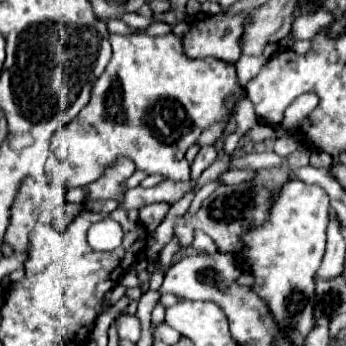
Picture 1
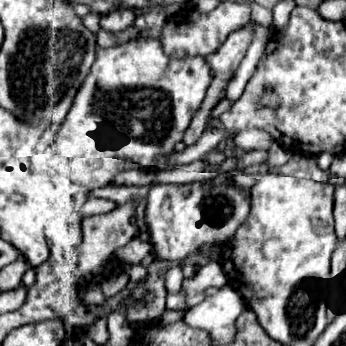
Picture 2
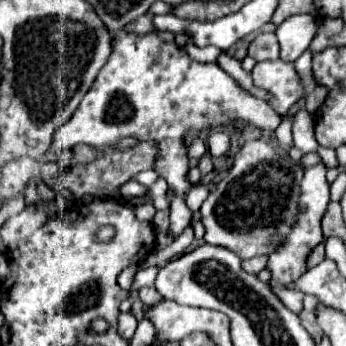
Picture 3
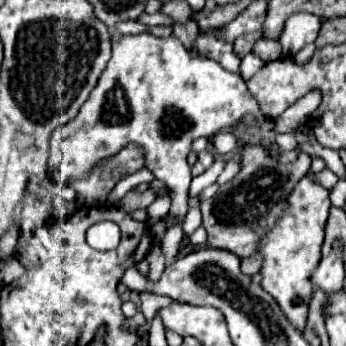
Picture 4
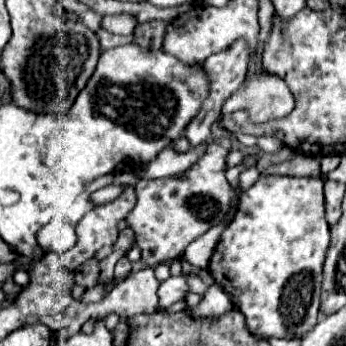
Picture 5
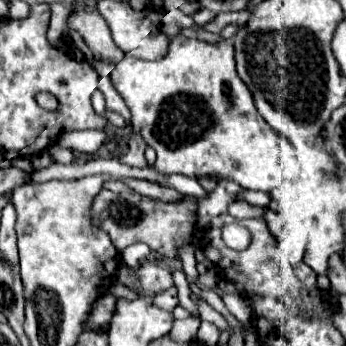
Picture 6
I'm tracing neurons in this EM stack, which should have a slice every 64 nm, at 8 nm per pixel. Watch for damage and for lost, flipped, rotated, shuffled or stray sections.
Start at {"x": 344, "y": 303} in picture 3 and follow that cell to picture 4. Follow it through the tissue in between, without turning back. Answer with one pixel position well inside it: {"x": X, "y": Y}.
{"x": 329, "y": 277}

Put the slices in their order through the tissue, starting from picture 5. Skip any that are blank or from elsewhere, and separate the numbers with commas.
5, 2, 6, 1, 4, 3

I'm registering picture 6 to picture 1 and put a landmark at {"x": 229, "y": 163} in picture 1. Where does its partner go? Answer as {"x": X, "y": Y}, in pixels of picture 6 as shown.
{"x": 112, "y": 167}

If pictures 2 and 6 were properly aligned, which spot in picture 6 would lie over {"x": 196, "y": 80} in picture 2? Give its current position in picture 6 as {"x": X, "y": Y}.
{"x": 137, "y": 84}

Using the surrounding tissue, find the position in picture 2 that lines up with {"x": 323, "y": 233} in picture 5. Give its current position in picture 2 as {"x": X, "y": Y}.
{"x": 331, "y": 233}

